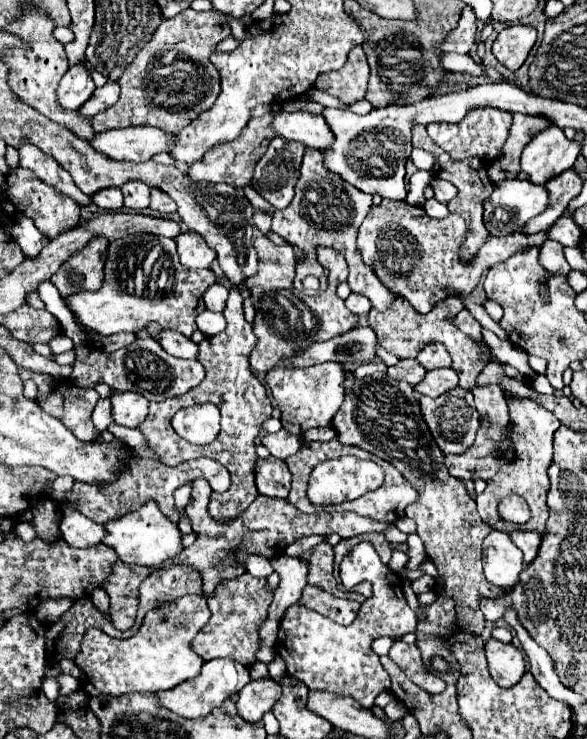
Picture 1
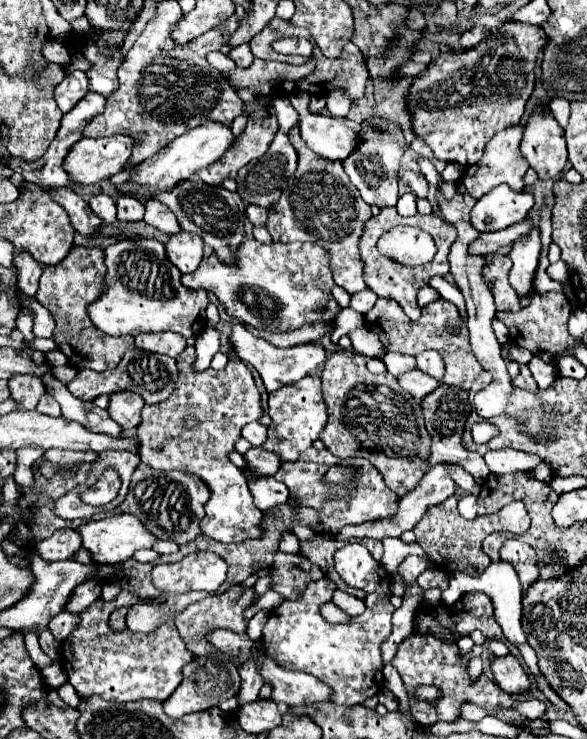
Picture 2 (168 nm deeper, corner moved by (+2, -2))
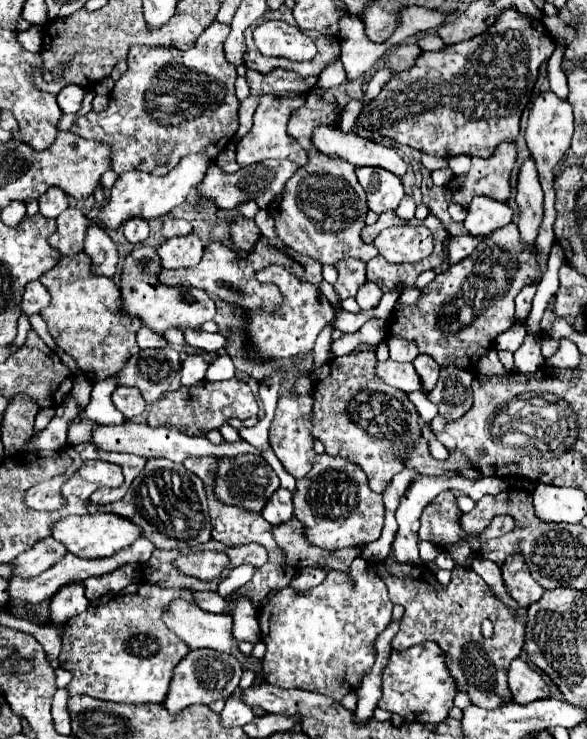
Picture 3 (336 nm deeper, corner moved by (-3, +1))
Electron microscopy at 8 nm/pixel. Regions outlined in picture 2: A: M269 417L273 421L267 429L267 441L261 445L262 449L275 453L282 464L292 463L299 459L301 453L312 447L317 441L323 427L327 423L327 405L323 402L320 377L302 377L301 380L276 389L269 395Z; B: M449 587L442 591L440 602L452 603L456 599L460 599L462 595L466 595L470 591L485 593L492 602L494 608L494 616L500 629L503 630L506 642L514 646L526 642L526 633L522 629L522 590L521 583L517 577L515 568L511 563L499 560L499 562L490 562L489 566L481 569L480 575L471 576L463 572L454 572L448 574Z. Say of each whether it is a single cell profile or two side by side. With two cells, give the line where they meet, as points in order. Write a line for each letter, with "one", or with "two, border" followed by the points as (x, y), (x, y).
A: one
B: one

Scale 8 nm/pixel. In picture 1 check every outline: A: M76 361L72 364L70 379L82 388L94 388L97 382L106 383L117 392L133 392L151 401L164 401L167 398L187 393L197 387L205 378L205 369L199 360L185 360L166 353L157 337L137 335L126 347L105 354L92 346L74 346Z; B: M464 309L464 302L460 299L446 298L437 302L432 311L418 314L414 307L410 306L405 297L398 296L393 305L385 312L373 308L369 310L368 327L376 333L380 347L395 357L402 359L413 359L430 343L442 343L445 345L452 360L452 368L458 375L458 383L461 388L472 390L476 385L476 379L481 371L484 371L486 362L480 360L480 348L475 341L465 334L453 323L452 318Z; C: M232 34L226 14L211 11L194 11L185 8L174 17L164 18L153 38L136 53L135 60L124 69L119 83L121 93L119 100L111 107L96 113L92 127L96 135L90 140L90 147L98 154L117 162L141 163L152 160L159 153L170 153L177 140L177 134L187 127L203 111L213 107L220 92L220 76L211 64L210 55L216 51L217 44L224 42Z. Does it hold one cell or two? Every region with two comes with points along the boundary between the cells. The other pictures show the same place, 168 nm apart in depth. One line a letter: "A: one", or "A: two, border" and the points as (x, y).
A: one
B: one
C: two, border (96, 133), (112, 128), (152, 125), (169, 133), (176, 134)

